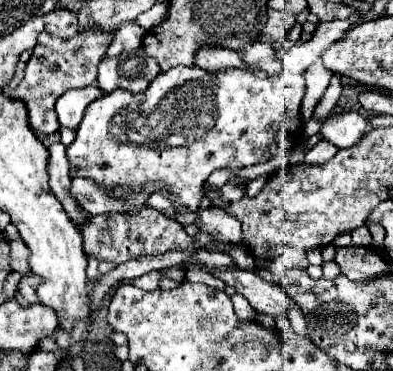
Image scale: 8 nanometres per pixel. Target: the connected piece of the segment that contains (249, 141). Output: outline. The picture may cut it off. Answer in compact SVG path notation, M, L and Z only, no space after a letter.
M321 21L313 33L313 37L305 43L293 45L283 53L285 69L281 77L257 77L251 71L229 69L221 73L205 73L203 69L185 69L177 67L169 73L159 73L153 83L137 95L129 95L125 91L113 91L93 101L85 111L85 117L77 129L75 141L67 147L69 157L69 175L71 177L89 177L101 183L107 189L113 189L113 195L123 195L123 187L141 187L147 181L167 179L173 185L173 193L163 193L173 205L191 213L199 209L203 197L203 185L207 177L215 169L231 167L241 169L257 163L265 163L273 157L273 149L279 141L279 133L283 129L289 131L289 141L297 139L297 131L301 127L301 101L305 95L305 69L321 57L321 49L327 49L333 41L343 37L349 29L349 21Z

